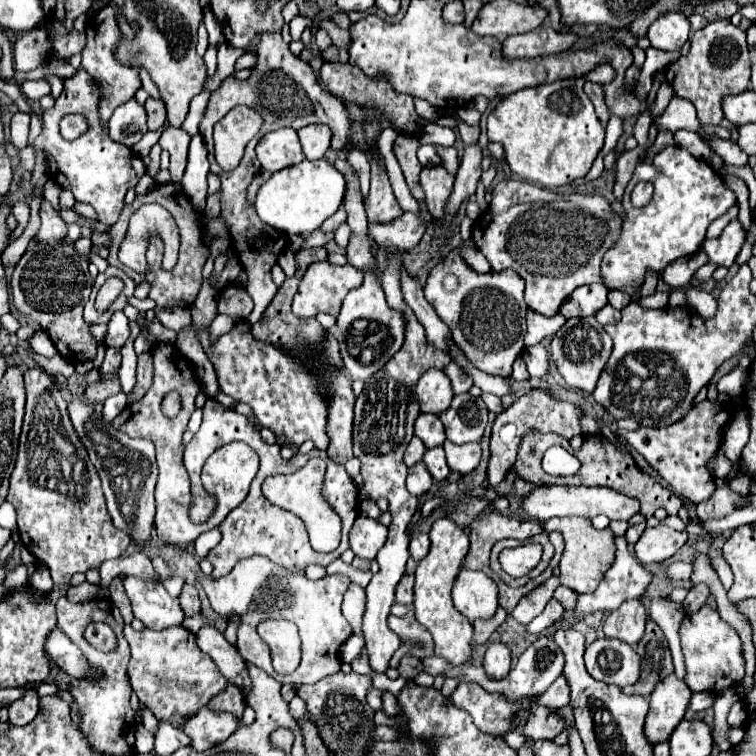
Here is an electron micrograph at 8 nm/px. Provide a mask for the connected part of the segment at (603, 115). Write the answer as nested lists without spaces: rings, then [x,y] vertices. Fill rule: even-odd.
[[[586,81],[586,85],[584,85],[584,93],[590,97],[590,101],[592,101],[594,109],[596,109],[596,115],[598,115],[598,119],[600,119],[600,123],[606,125],[610,113],[608,113],[606,101],[604,101],[604,85],[600,85],[600,83],[592,83],[592,81]]]

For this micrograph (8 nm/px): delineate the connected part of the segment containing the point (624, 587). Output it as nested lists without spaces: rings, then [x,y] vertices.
[[[616,537],[616,561],[614,565],[606,571],[606,577],[600,581],[598,589],[594,593],[588,593],[588,595],[578,595],[578,601],[576,601],[576,607],[572,611],[564,611],[562,619],[558,619],[556,623],[552,623],[544,635],[550,635],[558,629],[572,629],[578,621],[582,621],[586,615],[594,613],[594,611],[614,611],[618,609],[618,605],[622,605],[624,601],[628,599],[636,599],[644,593],[646,585],[652,581],[652,575],[650,571],[638,563],[638,559],[634,555],[628,553],[628,549],[624,547],[624,537]]]

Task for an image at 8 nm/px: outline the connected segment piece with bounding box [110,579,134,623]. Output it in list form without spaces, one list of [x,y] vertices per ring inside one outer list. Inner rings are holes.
[[[114,579],[114,581],[112,581],[112,587],[110,587],[110,597],[112,597],[114,605],[120,609],[122,617],[124,617],[124,623],[132,623],[134,615],[132,615],[130,599],[126,597],[126,593],[124,593],[124,589],[122,589],[122,581],[120,581],[120,579]]]

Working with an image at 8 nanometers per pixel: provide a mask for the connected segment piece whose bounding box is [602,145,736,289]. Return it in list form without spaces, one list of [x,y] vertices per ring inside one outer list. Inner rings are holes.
[[[672,145],[662,149],[652,159],[652,163],[642,161],[640,165],[636,165],[622,205],[626,211],[622,237],[604,255],[602,261],[602,275],[608,289],[624,289],[628,285],[638,287],[644,283],[644,273],[648,269],[662,273],[662,269],[674,259],[696,253],[708,225],[714,219],[722,217],[732,205],[736,205],[736,195],[704,159],[698,159],[686,149]],[[656,167],[662,171],[662,177],[654,177]],[[640,181],[652,181],[654,197],[646,207],[638,209],[630,203],[630,193]]]

